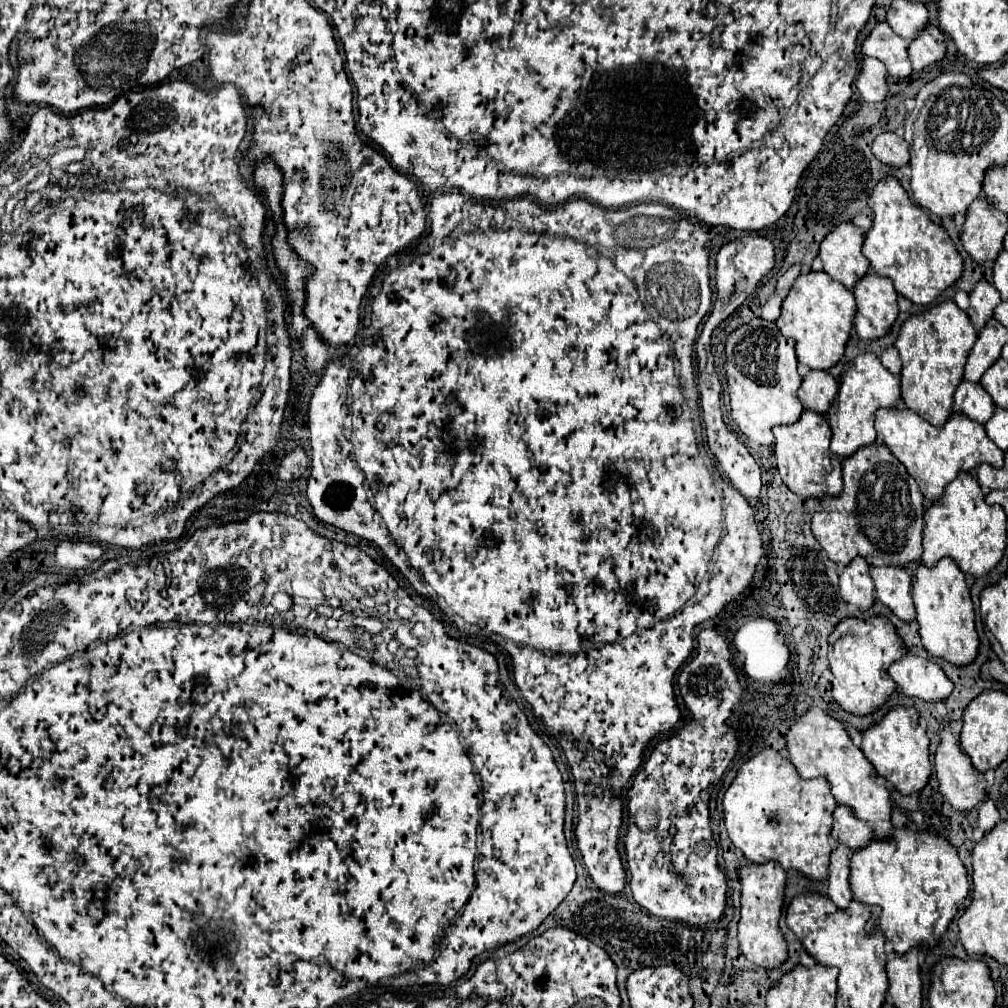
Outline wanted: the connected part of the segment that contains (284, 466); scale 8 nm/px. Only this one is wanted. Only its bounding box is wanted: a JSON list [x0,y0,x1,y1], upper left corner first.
[279,446,309,482]

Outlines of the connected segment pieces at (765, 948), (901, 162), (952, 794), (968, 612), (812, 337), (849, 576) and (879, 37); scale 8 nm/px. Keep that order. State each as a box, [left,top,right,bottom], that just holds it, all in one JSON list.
[[739,860,787,968],[871,132,909,168],[935,722,987,814],[913,558,979,666],[777,272,855,372],[841,558,875,610],[863,22,911,80]]

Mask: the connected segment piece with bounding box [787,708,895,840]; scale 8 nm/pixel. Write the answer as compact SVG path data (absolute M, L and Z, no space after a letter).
M809 708L805 716L801 716L787 732L787 750L791 764L797 768L803 778L819 778L823 776L829 786L831 794L835 796L837 804L843 804L851 808L859 820L867 822L873 828L873 834L879 840L891 838L895 832L891 824L891 812L893 812L893 802L889 798L887 782L875 774L875 768L871 762L865 758L865 754L853 746L849 734L845 728L831 718L825 710L821 708Z

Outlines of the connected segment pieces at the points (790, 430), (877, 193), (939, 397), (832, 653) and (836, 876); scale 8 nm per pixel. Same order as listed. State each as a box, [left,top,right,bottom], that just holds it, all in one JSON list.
[[775,410,841,498],[863,176,963,306],[895,300,977,426],[829,616,905,716],[829,844,853,908]]

